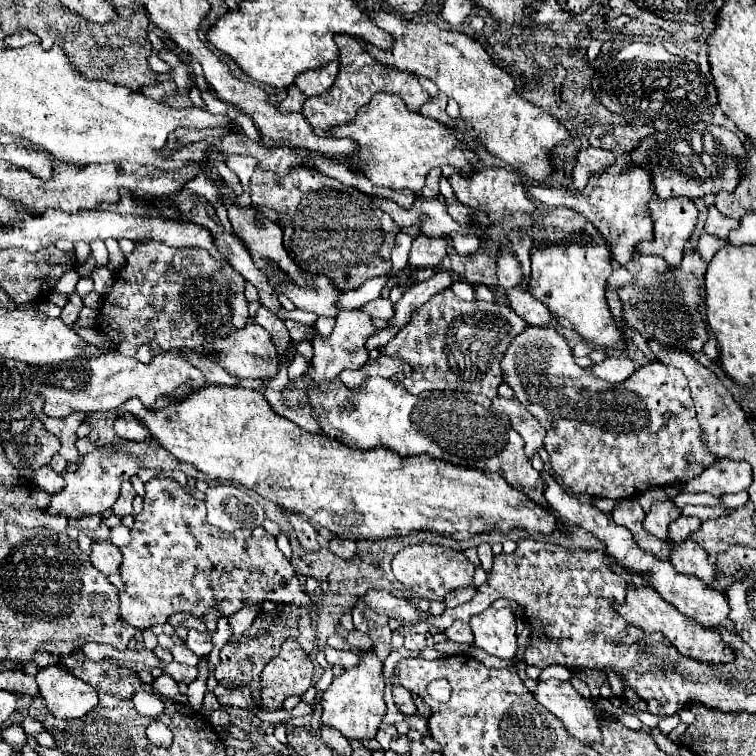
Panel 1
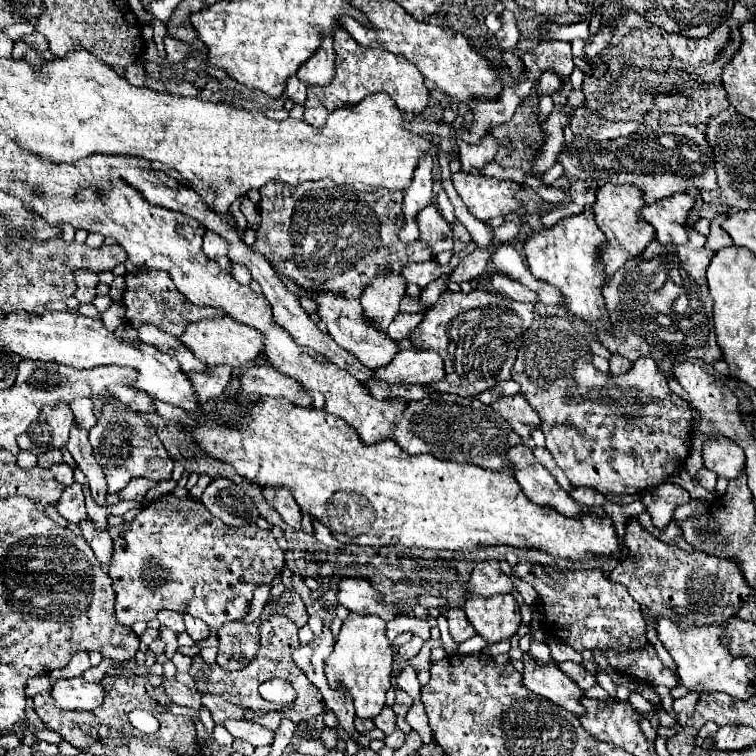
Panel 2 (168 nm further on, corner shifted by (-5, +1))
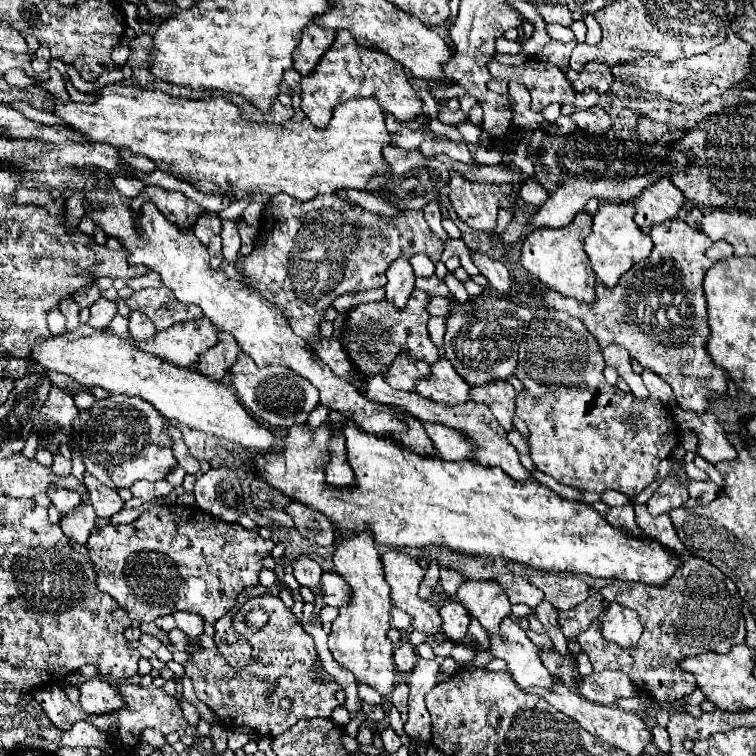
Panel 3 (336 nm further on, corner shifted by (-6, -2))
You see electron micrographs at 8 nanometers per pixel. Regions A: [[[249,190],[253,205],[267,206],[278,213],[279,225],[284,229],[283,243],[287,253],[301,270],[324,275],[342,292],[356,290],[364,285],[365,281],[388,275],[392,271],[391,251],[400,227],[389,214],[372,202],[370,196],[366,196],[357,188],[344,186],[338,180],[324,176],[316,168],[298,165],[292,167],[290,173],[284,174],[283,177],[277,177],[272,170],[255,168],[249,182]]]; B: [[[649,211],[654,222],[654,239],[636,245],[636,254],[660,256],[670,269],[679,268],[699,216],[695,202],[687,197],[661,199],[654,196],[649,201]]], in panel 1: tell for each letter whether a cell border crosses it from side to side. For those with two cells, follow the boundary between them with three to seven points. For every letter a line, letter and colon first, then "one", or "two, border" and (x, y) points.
A: one
B: one

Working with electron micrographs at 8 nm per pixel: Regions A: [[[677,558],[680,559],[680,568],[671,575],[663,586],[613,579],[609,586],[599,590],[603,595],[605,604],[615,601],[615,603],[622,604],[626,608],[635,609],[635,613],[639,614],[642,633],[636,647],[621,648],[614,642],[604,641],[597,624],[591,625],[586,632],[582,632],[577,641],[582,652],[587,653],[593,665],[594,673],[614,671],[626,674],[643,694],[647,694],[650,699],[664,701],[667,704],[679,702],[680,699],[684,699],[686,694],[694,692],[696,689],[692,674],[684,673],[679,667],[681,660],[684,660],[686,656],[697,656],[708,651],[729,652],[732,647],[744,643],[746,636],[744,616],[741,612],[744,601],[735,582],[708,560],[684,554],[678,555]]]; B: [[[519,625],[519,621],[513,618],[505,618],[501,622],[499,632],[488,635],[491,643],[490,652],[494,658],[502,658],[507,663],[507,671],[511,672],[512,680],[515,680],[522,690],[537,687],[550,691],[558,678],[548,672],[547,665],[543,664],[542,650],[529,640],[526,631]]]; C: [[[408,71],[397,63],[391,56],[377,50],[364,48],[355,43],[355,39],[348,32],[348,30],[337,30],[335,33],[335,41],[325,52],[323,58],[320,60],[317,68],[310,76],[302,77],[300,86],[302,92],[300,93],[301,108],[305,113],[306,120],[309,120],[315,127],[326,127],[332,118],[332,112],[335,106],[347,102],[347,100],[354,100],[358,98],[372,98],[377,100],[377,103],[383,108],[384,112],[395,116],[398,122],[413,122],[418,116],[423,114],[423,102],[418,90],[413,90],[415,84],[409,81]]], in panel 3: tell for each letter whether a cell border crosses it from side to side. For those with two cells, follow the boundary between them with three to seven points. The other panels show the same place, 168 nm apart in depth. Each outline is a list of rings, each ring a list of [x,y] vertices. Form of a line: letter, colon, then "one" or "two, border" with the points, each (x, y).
A: one
B: one
C: one

